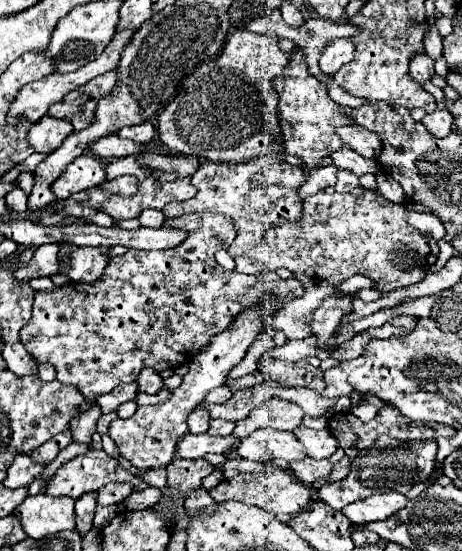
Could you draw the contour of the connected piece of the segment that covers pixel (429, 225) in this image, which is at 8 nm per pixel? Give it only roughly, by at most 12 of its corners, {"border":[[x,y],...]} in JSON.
{"border":[[410,211],[408,221],[418,231],[430,233],[436,241],[444,237],[438,217]]}

